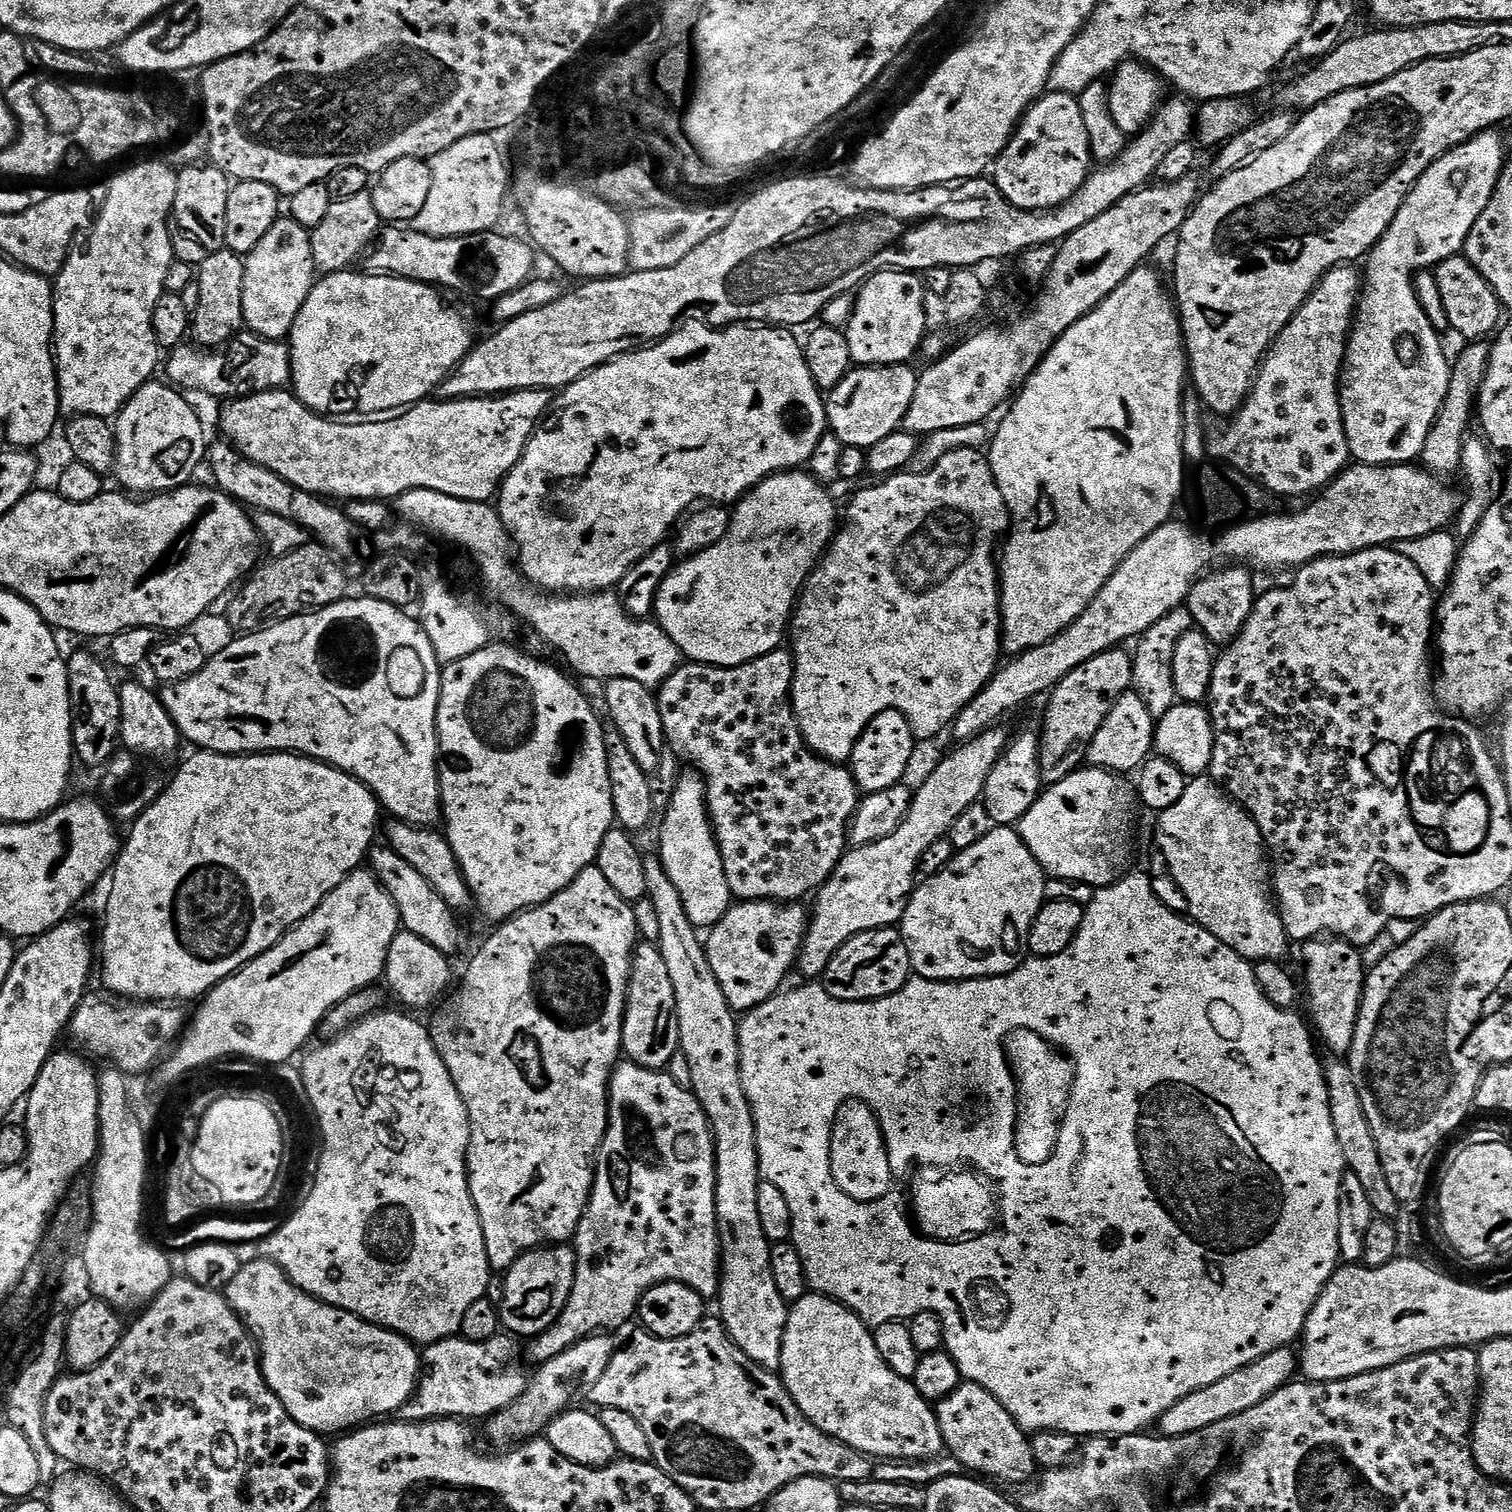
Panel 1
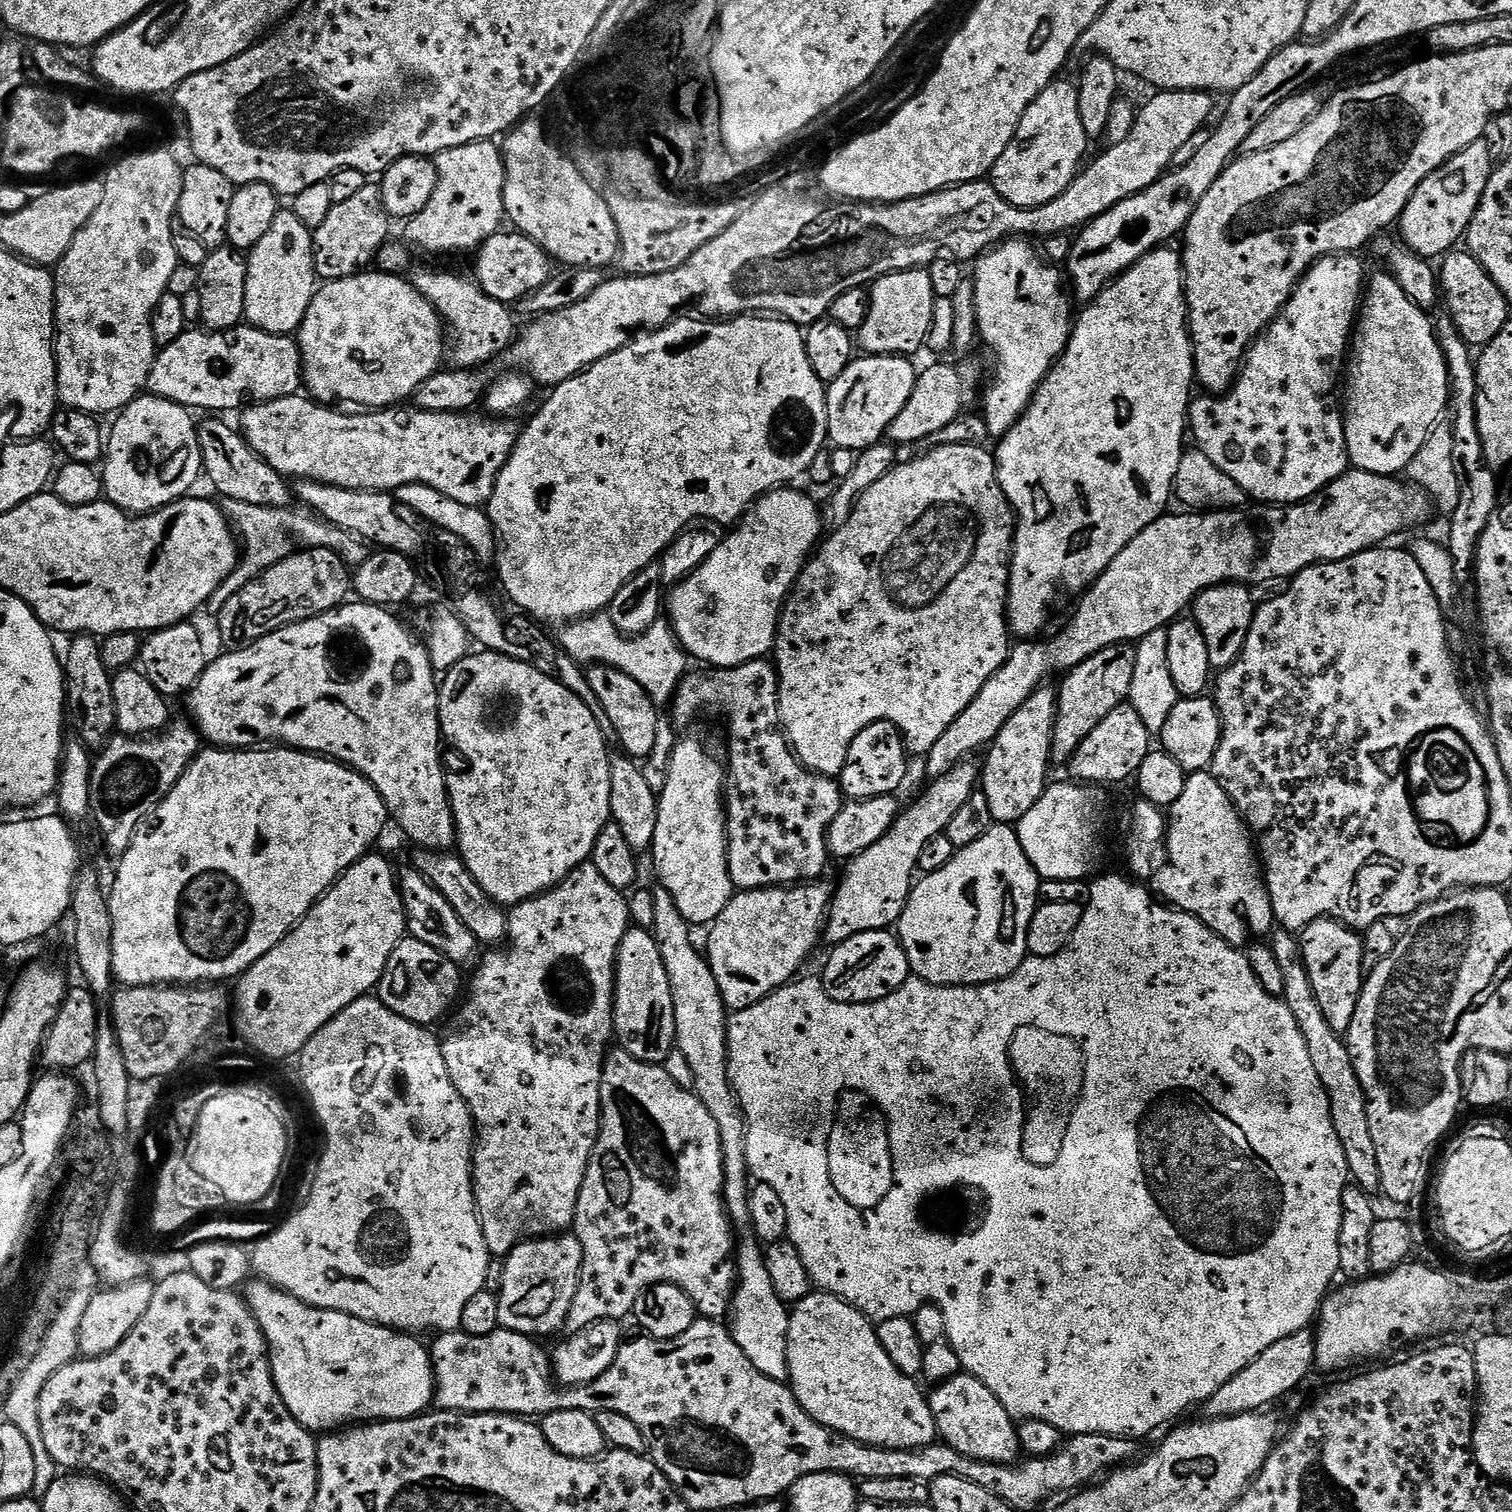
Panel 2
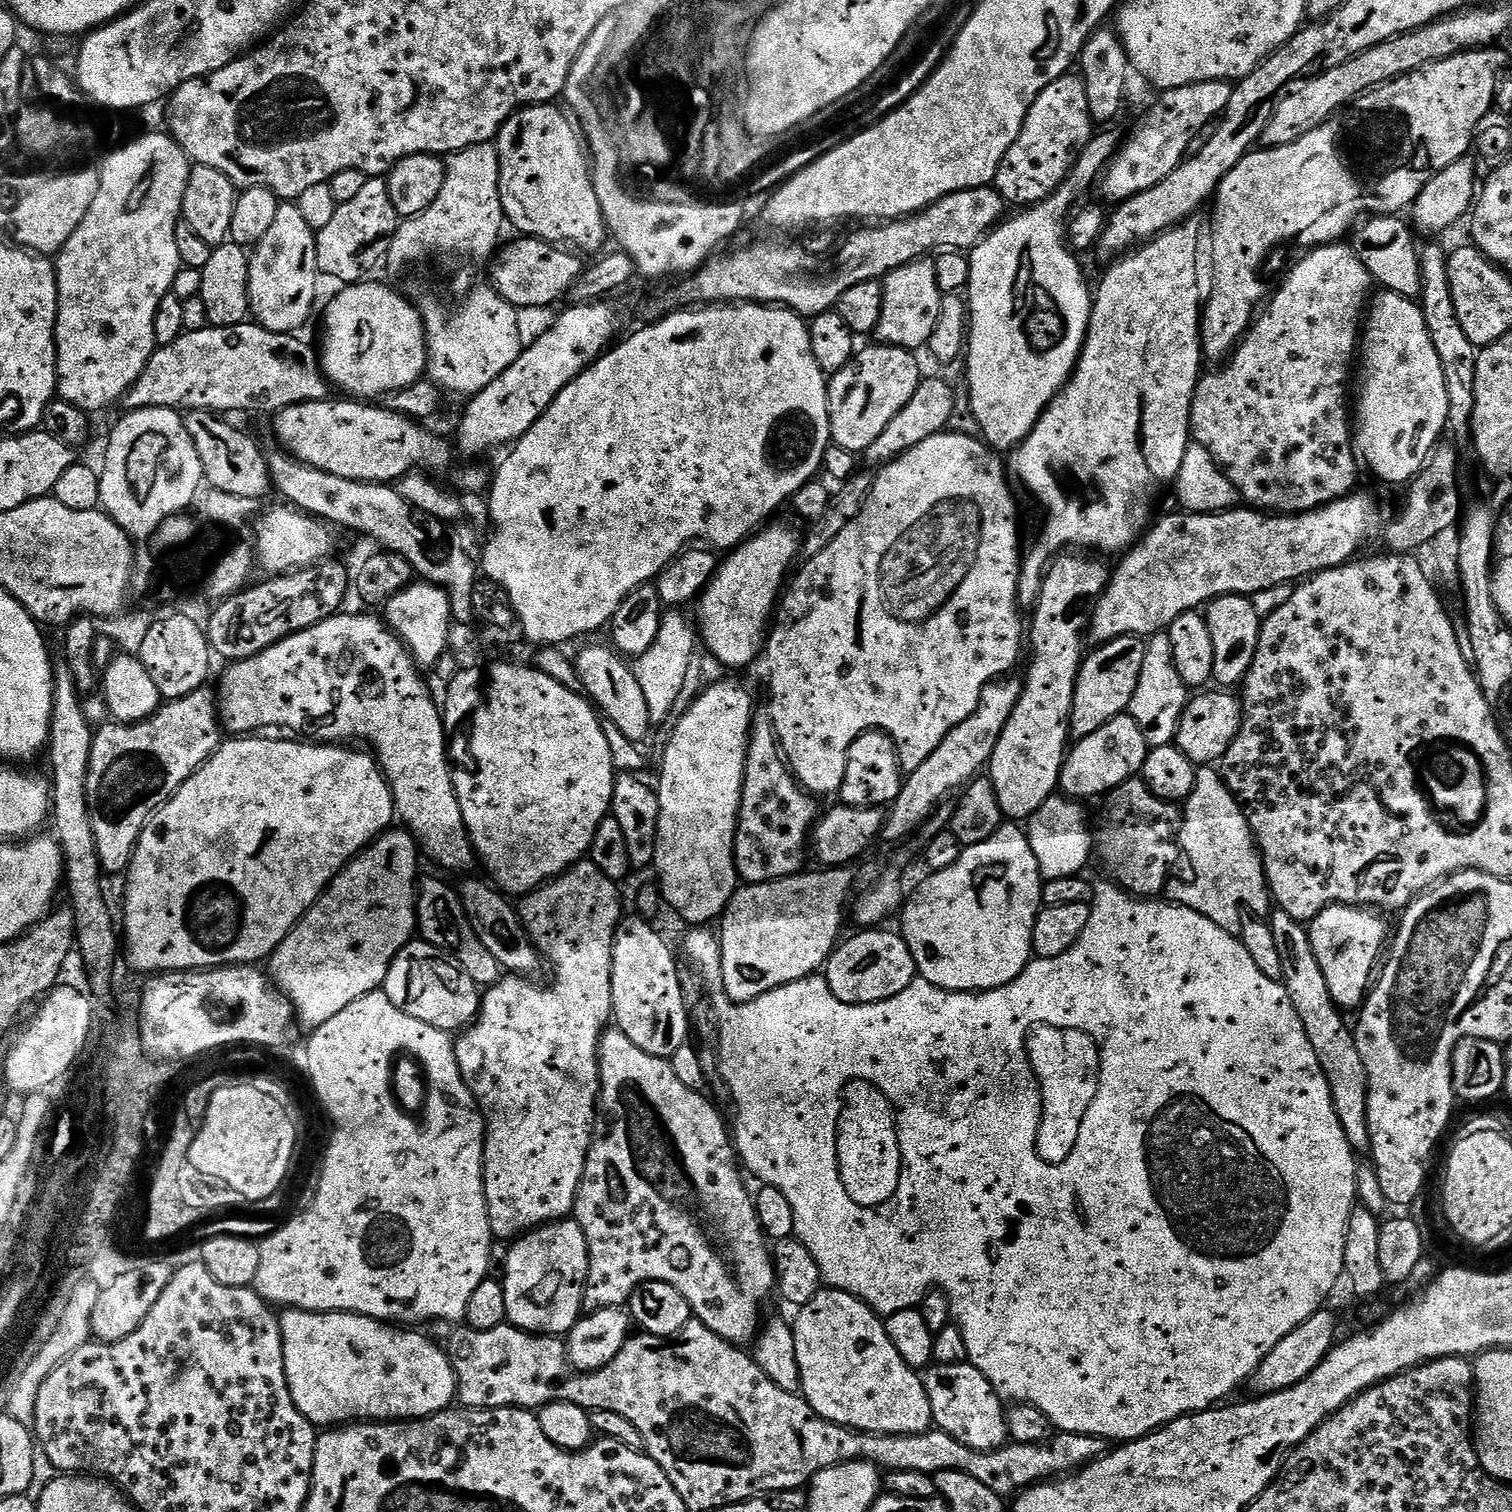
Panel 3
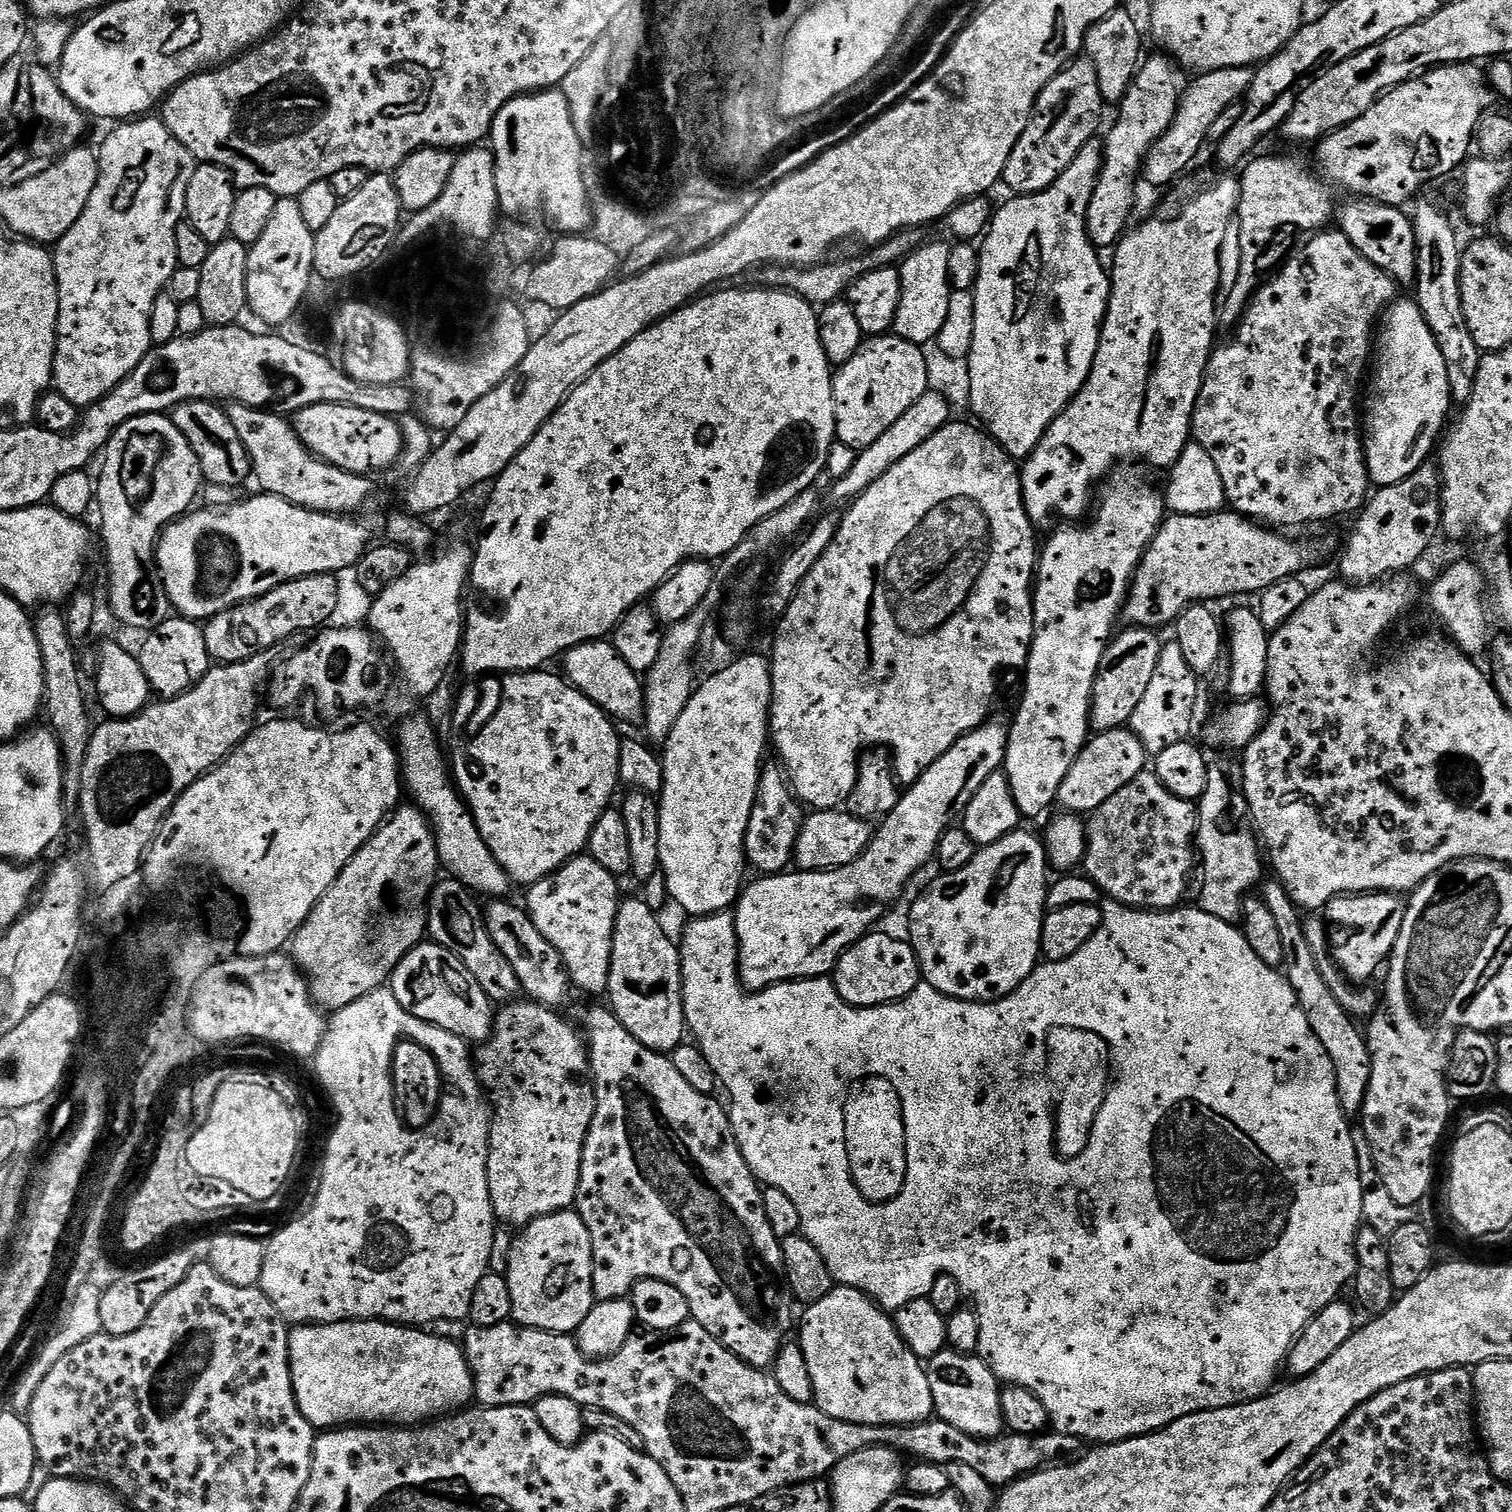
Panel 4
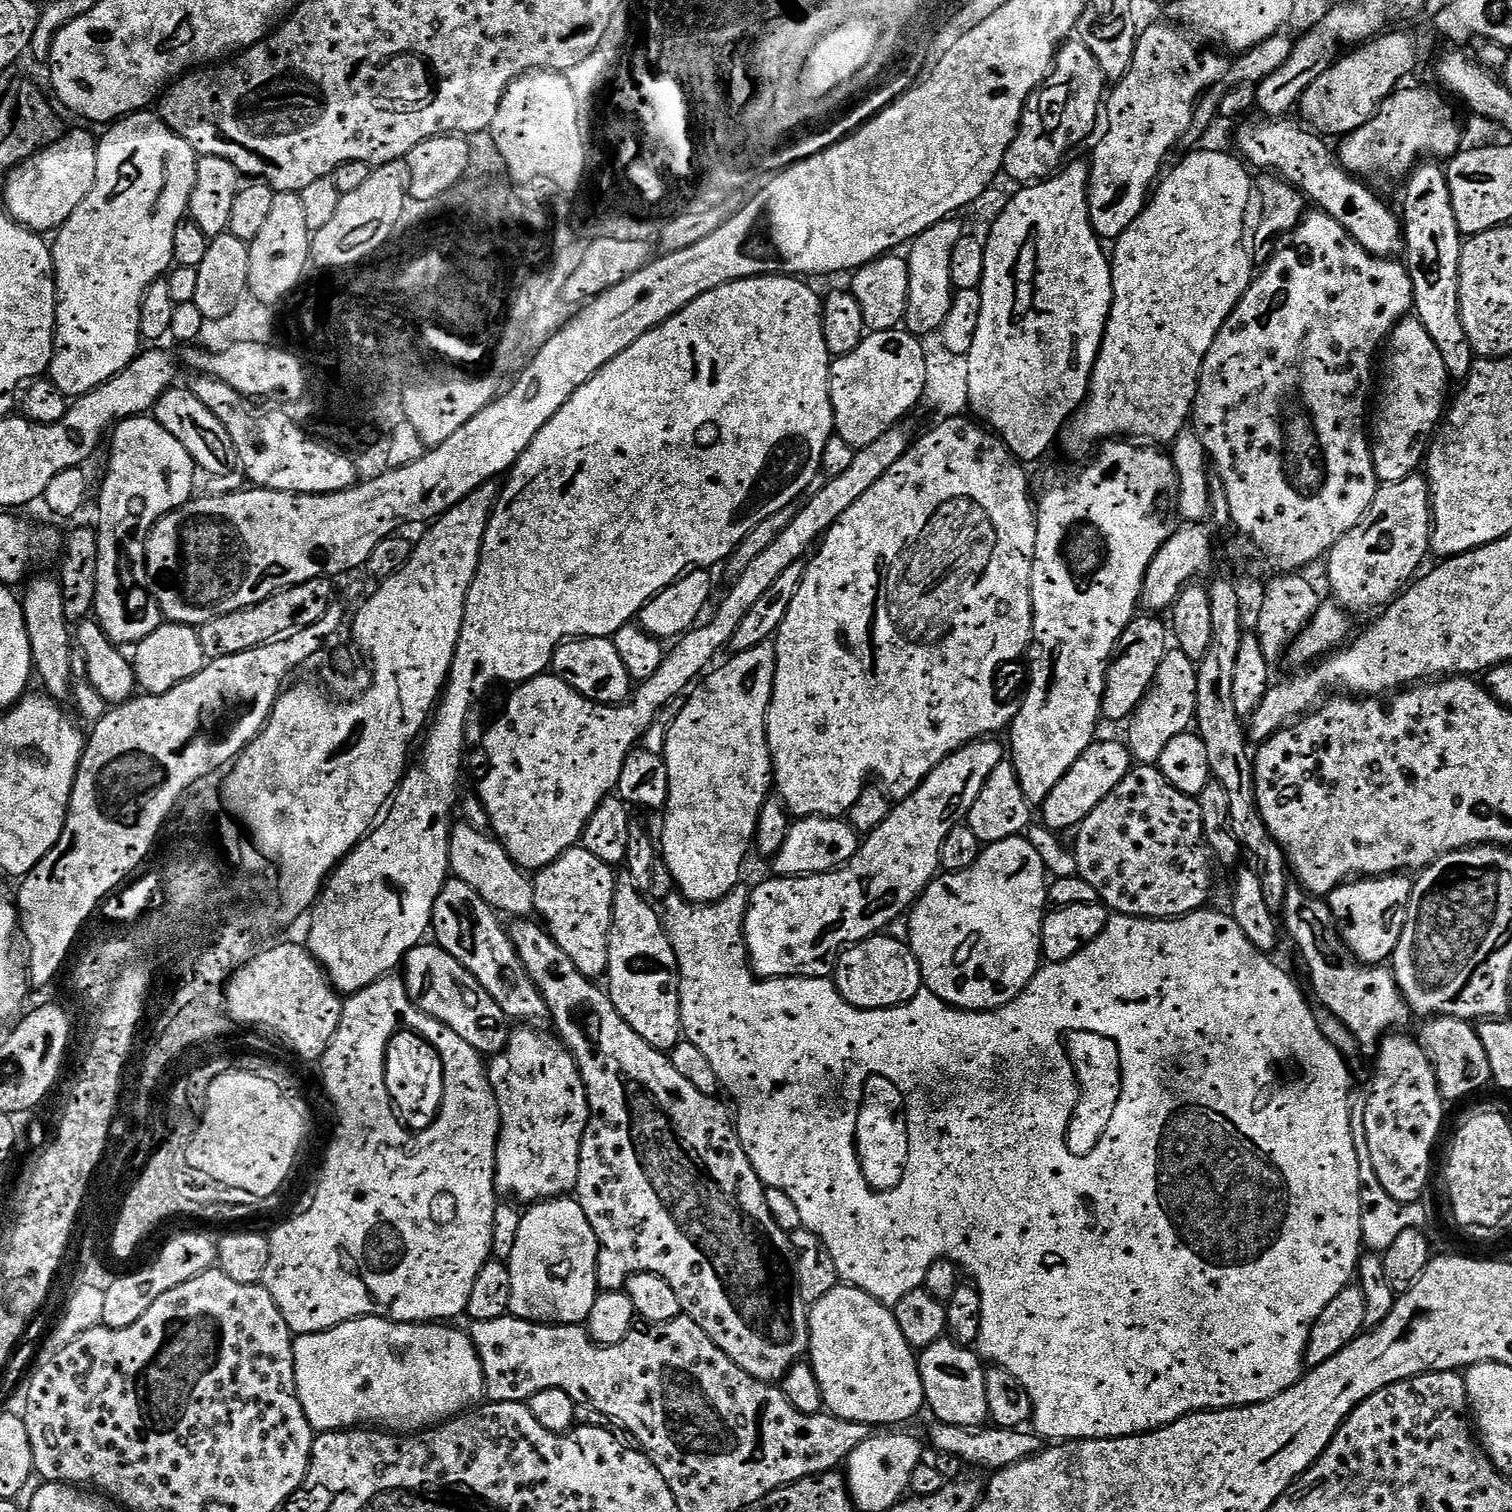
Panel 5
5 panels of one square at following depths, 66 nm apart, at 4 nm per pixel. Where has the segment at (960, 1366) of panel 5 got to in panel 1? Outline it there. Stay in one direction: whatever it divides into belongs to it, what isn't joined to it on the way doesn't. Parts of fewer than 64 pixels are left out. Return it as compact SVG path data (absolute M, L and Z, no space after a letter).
M967 1382L961 1383L958 1390L954 1390L945 1400L941 1400L935 1405L935 1410L947 1455L962 1462L962 1466L969 1473L980 1478L987 1478L992 1482L1001 1480L1004 1484L1016 1484L1015 1486L1027 1485L1037 1475L1038 1465L1032 1453L1031 1439L1026 1435L1024 1429L1018 1426L1018 1422L1014 1422L1014 1418L1005 1410L1002 1402L998 1402L998 1398L994 1398L994 1394L982 1390L982 1386Z

